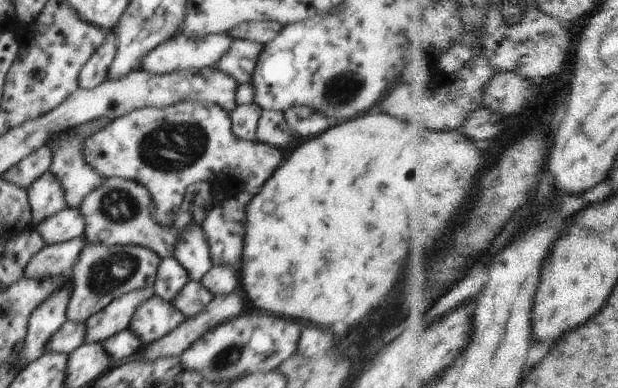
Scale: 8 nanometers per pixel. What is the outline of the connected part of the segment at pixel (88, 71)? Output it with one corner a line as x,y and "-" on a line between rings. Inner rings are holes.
111,30
107,41
95,50
90,60
82,67
78,75
78,87
89,89
97,87
100,83
107,81
109,67
115,59
117,51
117,35

